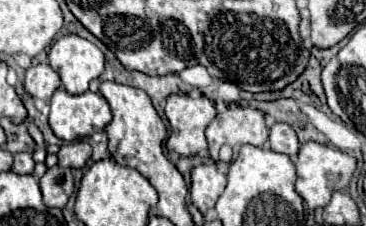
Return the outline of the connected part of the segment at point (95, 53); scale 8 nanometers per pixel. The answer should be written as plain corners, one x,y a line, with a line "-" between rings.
65,35
51,45
49,65
59,73
67,93
81,95
103,73
103,53
79,35

